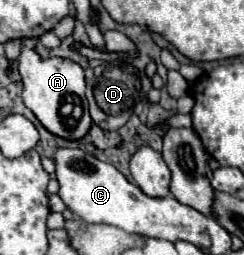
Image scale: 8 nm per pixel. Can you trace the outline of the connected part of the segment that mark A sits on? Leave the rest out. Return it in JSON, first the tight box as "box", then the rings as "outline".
{"box":[19,39,93,141],"outline":[[[25,39],[19,55],[23,101],[51,133],[77,141],[89,131],[93,123],[85,99],[85,71],[79,63],[71,59],[61,59],[61,57],[41,59],[35,51],[35,43],[37,43],[35,39]]]}

